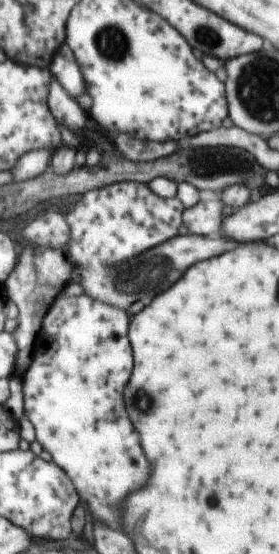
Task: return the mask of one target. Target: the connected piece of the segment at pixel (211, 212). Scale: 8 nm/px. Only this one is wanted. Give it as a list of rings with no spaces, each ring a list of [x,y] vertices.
[[[220,199],[198,200],[198,203],[186,208],[182,214],[182,225],[188,230],[190,235],[201,235],[215,238],[222,229],[222,219],[226,213],[222,213],[224,205]]]

